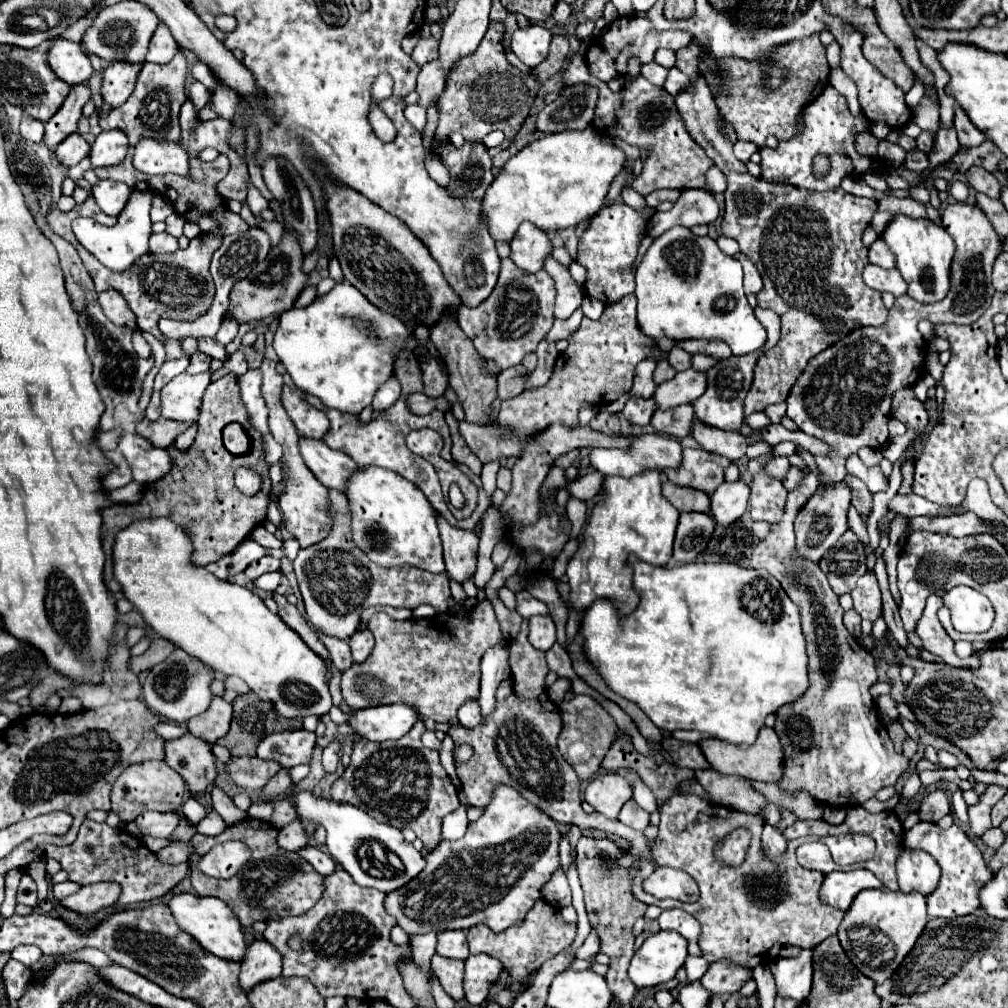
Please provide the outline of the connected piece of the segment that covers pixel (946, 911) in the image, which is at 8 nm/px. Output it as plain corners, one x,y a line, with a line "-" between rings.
920,821
912,829
904,831
904,845
910,849
922,849
930,853
942,867
942,877
938,887
926,897
930,919
936,919
936,917
956,919
956,917
964,917
966,913
974,913
978,909
980,905
978,889
992,877
992,873
988,871
978,845
966,835
966,831
958,823
954,823
950,829
940,829
936,823

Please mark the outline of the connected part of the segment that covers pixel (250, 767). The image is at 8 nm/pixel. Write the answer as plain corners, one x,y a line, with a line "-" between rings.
230,757
226,763
226,773
230,779
246,791
262,789
280,769
282,767
276,761
264,761
258,757

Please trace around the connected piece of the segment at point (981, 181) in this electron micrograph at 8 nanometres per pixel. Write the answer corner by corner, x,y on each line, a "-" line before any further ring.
970,167
966,173
964,173
964,179
968,185
972,185
978,193
984,193
988,197
994,197
998,199
1000,197
1000,183
996,181
996,177
986,171
984,167

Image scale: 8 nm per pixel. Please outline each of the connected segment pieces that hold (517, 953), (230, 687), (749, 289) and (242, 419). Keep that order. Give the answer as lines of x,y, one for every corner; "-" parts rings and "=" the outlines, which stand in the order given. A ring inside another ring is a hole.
536,901
536,905
526,913
524,921
520,925
508,927
504,933
492,933
486,925
474,925
472,929
466,931
470,953
488,953
496,959
502,961
502,965
508,969
514,981
518,983
528,983
528,975
538,969
544,961
552,959
556,953
566,949
576,935
576,927
564,923
558,917
558,911
554,905
548,905
546,901
=
228,677
226,681
224,681
224,685
226,685
226,689
224,689
224,695
222,695
222,699
224,701
234,701
238,695
242,695
242,693
248,693
250,689
248,689
248,685
242,681
242,679
238,679
238,677
=
738,253
736,259
744,267
744,291
746,291
746,295
760,293
760,289
762,289
762,277
760,277
758,269
752,265
752,261
748,261
748,257
744,253
=
226,375
208,385
198,417
198,435
188,451
180,451
176,445
166,447
172,457
172,469
160,481
142,487
142,499
138,503
114,503
102,509
102,549
106,559
112,559
114,537
120,529
146,517
168,517
178,523
194,541
192,561
196,565
208,565
222,555
232,553
266,517
266,503
270,495
268,465
264,461
260,433
254,431
246,419
246,409
240,399
238,375
-
228,423
240,423
248,433
252,447
244,455
232,455
222,445
222,429
-
238,467
248,467
262,477
262,489
256,495
244,495
236,483
234,473

